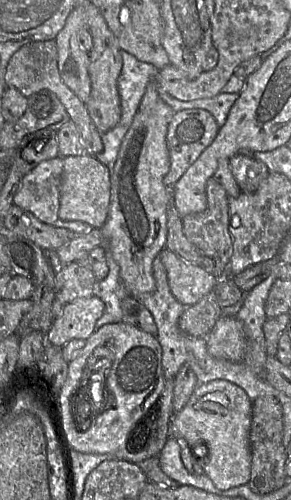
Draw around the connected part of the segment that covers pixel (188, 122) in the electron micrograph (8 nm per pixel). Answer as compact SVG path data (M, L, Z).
M204 109L175 112L167 131L170 169L164 184L172 188L201 153L214 141L219 125L213 115Z

